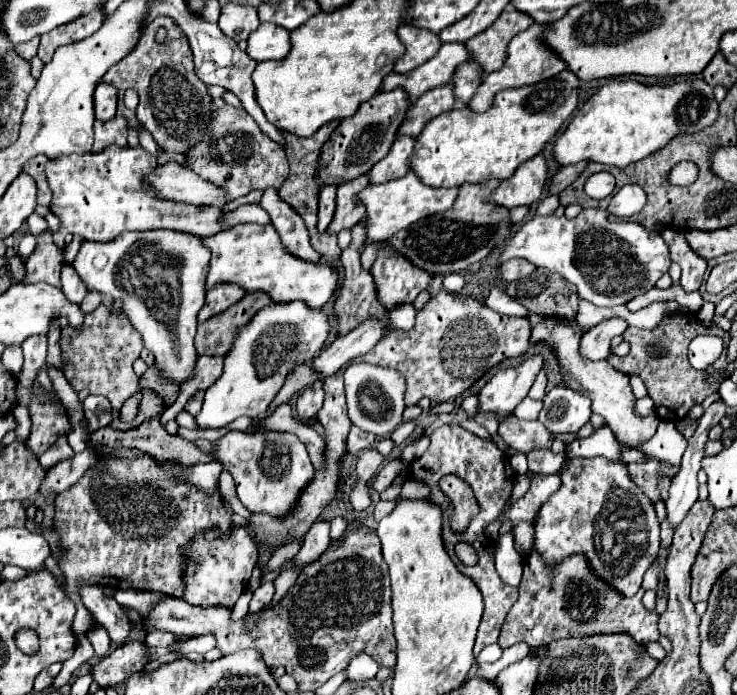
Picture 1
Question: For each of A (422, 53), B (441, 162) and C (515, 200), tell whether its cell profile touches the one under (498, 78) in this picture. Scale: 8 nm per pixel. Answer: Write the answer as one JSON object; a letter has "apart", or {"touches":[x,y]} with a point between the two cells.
{"A":"apart","B":{"touches":[510,88]},"C":"apart"}

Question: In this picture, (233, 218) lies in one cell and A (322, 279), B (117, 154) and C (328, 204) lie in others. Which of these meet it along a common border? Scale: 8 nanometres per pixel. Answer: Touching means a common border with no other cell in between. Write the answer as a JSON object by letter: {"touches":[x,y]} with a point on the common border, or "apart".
{"A":{"touches":[250,222]},"B":{"touches":[223,221]},"C":"apart"}

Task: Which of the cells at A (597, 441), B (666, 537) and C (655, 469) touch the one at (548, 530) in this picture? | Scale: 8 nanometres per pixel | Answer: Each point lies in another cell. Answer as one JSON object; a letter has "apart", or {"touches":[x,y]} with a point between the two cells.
{"A":{"touches":[595,456]},"B":{"touches":[659,535]},"C":{"touches":[648,498]}}

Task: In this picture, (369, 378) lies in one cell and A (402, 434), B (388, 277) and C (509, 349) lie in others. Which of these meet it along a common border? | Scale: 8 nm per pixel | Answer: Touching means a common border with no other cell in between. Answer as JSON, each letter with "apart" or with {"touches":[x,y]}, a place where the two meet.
{"A":{"touches":[395,429]},"B":"apart","C":{"touches":[389,368]}}

